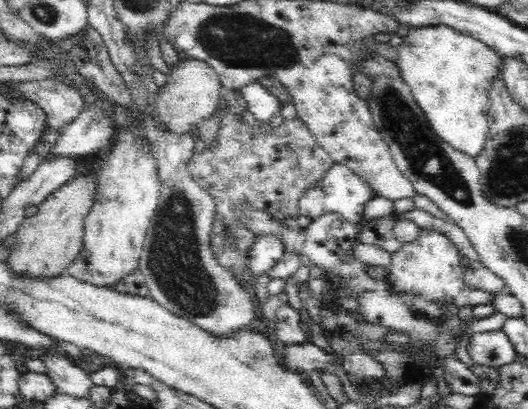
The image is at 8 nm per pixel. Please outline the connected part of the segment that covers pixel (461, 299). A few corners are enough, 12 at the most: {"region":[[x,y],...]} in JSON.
{"region":[[440,230],[391,254],[398,290],[443,304],[493,304],[460,281],[461,256]]}

